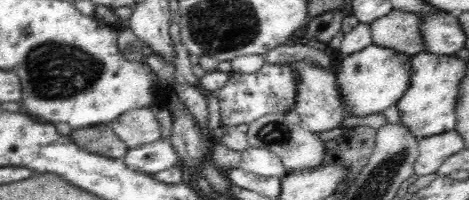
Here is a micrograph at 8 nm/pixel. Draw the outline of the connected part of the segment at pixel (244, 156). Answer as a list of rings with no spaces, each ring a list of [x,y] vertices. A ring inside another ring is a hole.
[[[250,146],[242,151],[239,168],[260,177],[279,180],[288,174],[282,160],[272,150],[262,147]]]

